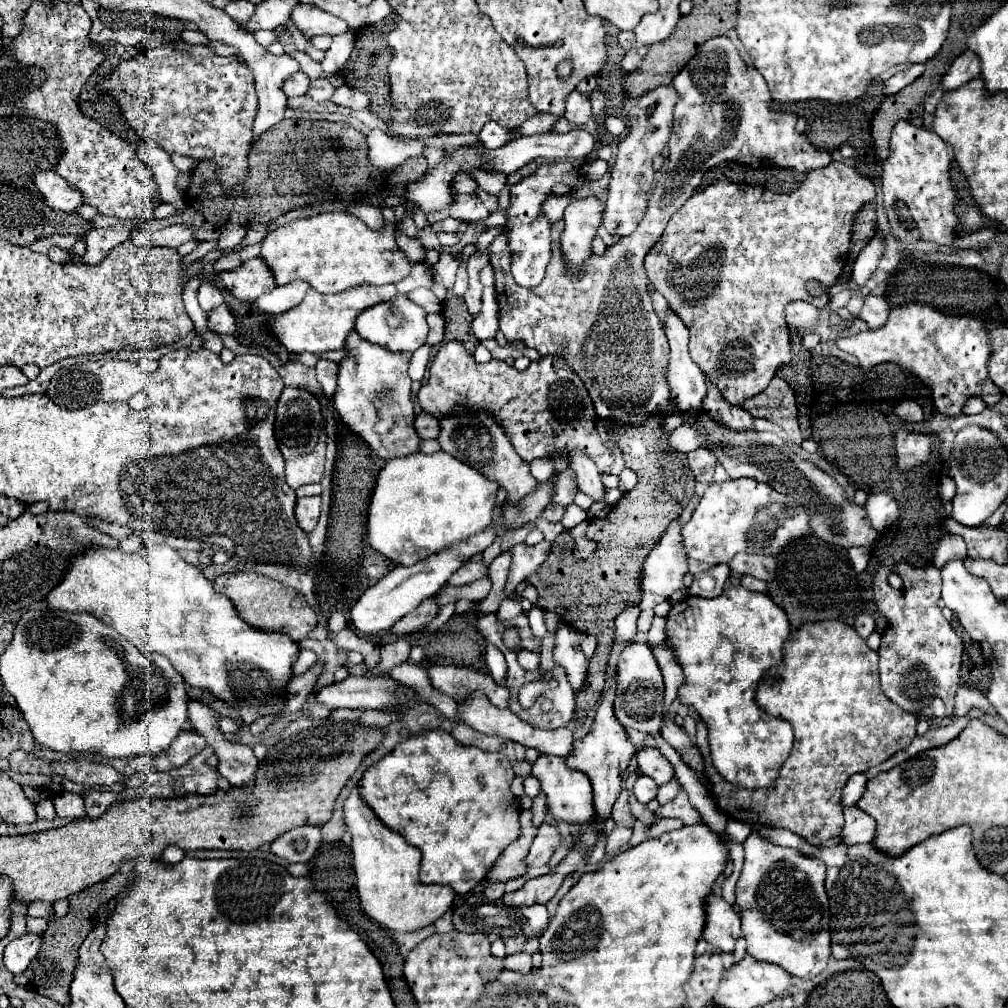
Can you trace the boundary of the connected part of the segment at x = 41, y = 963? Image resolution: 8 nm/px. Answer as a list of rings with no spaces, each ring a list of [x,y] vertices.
[[[118,871],[110,879],[100,881],[100,883],[96,883],[96,885],[92,885],[92,887],[80,891],[80,893],[70,895],[68,897],[70,911],[60,919],[50,919],[48,921],[48,929],[42,935],[42,947],[40,947],[40,953],[36,955],[36,961],[32,961],[32,965],[28,965],[28,969],[22,975],[16,975],[14,983],[20,985],[20,987],[26,987],[30,991],[36,991],[44,997],[50,997],[52,1001],[60,1003],[62,1007],[68,1007],[70,1005],[68,987],[70,987],[72,973],[74,973],[74,967],[76,967],[78,949],[80,949],[82,941],[86,939],[86,935],[96,925],[96,921],[94,921],[96,909],[102,903],[106,903],[108,899],[114,899],[122,891],[122,887],[126,885],[126,879],[128,879],[128,871]]]

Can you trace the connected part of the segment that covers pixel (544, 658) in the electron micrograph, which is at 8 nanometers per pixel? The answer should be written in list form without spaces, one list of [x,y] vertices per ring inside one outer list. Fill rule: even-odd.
[[[548,631],[544,637],[542,637],[542,651],[540,651],[540,671],[544,675],[548,675],[548,671],[552,671],[552,667],[556,665],[554,659],[552,659],[552,631]]]

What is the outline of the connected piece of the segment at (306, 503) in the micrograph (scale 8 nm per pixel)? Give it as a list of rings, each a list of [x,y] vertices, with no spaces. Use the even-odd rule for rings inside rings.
[[[304,497],[296,501],[296,519],[306,533],[310,533],[318,523],[320,503],[322,503],[322,497]]]

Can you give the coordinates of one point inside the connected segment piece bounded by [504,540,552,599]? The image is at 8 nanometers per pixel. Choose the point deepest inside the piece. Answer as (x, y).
(526, 559)

